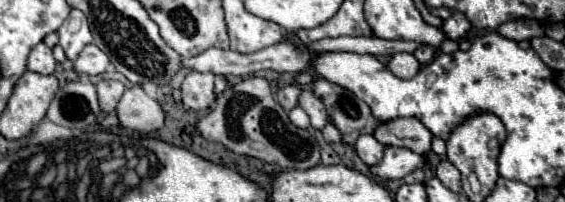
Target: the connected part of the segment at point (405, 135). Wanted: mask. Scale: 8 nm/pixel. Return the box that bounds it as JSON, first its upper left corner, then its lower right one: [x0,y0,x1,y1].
[374,117,432,153]

